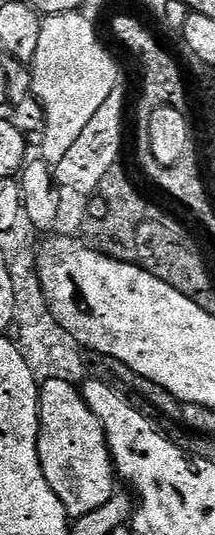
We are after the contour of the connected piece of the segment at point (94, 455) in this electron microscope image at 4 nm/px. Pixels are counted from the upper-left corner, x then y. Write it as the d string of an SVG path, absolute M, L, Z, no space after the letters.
M51 379L40 386L39 404L41 426L37 450L51 491L59 495L59 503L63 503L66 513L73 519L95 511L95 507L103 507L115 492L113 457L109 454L103 427L91 407L87 407L80 388L72 381Z

